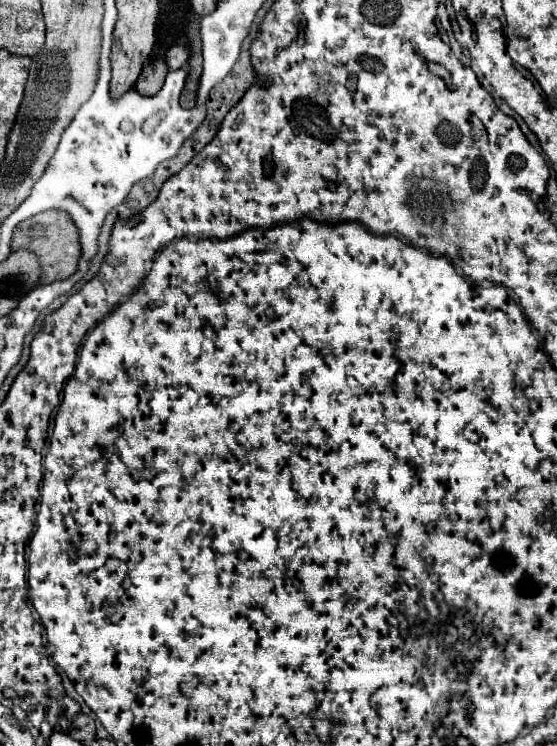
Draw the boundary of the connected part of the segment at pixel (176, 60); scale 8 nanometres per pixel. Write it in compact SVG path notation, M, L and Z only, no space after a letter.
M173 46L169 52L167 52L167 66L169 70L179 70L187 60L189 60L189 50L187 46Z

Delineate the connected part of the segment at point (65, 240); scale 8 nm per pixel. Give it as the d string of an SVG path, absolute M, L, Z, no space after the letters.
M49 210L41 212L29 220L25 220L21 226L17 226L13 234L13 250L29 248L39 254L41 266L43 266L43 284L69 278L77 272L77 262L81 256L81 244L79 244L79 230L73 224L71 216L63 210Z

